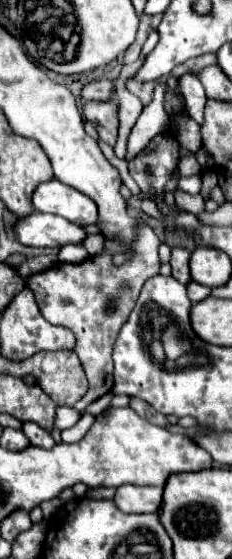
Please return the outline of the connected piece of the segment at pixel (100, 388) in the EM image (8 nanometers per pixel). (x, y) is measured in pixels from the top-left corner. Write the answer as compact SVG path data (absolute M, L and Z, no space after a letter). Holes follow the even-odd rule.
M143 224L143 228L139 228L139 240L135 240L135 244L121 246L115 244L115 240L105 240L105 252L99 256L89 256L81 264L57 262L45 272L27 278L27 284L35 294L41 314L49 322L69 328L77 338L73 352L79 356L85 376L89 380L87 394L75 404L77 410L85 410L93 400L101 398L113 388L113 360L111 360L113 344L119 334L119 328L125 324L127 316L131 314L131 308L135 306L135 300L139 298L141 286L145 284L147 278L159 272L161 264L157 256L159 244L161 242L155 236L155 232ZM129 248L135 250L135 256L123 266L113 266L111 256L115 252L125 252Z

